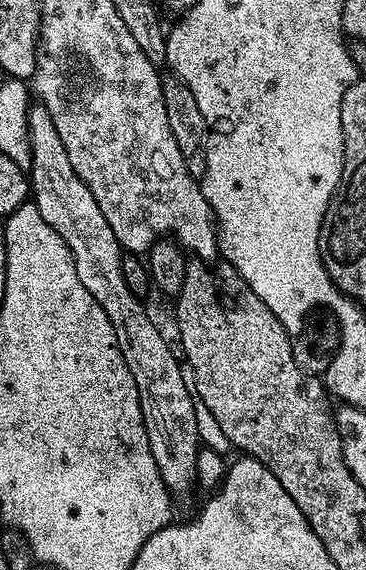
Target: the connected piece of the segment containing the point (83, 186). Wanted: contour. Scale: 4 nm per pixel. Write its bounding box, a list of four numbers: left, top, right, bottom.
[27,103,201,494]

